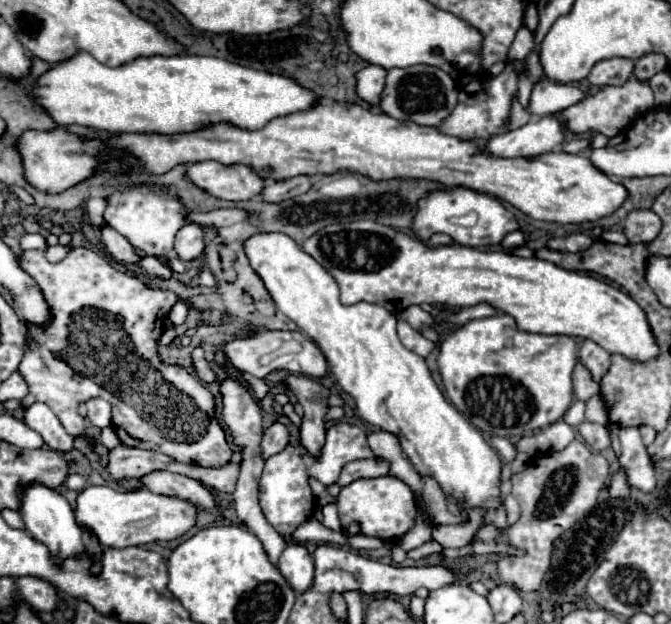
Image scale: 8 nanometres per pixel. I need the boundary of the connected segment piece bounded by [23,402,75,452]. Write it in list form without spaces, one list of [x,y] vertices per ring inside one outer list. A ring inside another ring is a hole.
[[[37,402],[37,404],[29,406],[29,408],[25,410],[23,422],[25,422],[31,430],[39,432],[39,434],[43,436],[45,444],[47,444],[51,450],[69,452],[69,450],[75,448],[75,446],[73,446],[73,440],[75,440],[75,438],[73,438],[71,434],[67,434],[67,430],[63,428],[61,420],[55,416],[55,412],[53,412],[47,404]]]

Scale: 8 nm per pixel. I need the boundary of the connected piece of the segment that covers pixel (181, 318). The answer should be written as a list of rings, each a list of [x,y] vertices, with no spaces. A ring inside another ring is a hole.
[[[179,300],[179,302],[171,308],[171,312],[169,312],[169,320],[173,322],[173,326],[183,324],[183,322],[185,322],[187,312],[189,312],[189,304],[185,304],[183,300]]]

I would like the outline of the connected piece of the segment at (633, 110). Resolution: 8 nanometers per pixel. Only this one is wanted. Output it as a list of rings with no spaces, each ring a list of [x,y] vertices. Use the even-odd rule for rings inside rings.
[[[629,78],[623,86],[605,86],[597,94],[591,94],[585,100],[581,100],[581,104],[575,104],[573,108],[567,108],[557,116],[565,116],[565,120],[569,120],[569,130],[575,134],[585,134],[593,130],[605,134],[607,138],[613,138],[621,130],[625,130],[633,122],[633,118],[649,112],[651,108],[653,108],[653,90],[649,82]]]

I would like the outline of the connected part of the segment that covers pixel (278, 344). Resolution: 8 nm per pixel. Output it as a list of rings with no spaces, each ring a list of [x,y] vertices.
[[[263,330],[245,340],[231,340],[225,344],[225,354],[231,364],[255,378],[267,378],[275,370],[285,370],[289,374],[301,374],[309,378],[327,376],[327,360],[319,346],[301,332],[281,332],[281,330]]]

